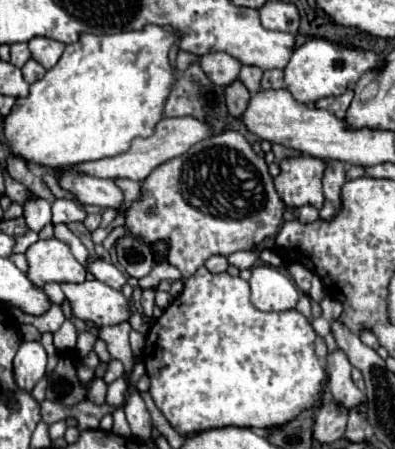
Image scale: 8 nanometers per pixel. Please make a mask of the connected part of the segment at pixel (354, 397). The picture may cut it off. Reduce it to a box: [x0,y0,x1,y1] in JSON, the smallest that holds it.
[327,349,365,411]

